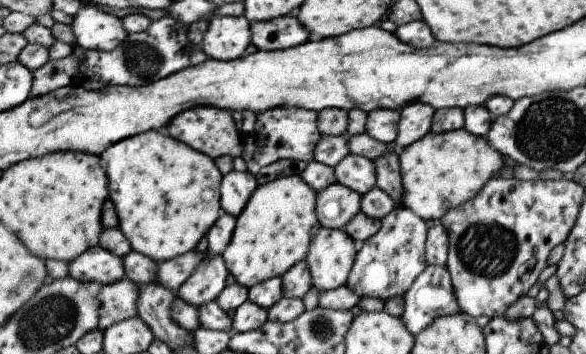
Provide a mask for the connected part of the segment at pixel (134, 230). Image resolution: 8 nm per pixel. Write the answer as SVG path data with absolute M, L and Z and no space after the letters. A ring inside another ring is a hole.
M148 130L124 138L103 150L99 156L107 175L108 199L117 215L118 229L125 235L131 251L148 256L155 262L163 262L195 249L202 236L213 226L219 216L220 182L222 174L212 158L193 150L185 143L164 134ZM211 190L211 200L203 200L201 192Z

